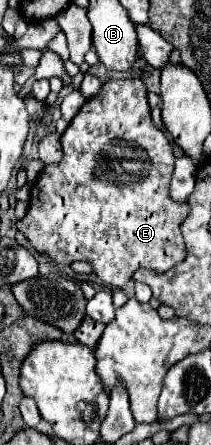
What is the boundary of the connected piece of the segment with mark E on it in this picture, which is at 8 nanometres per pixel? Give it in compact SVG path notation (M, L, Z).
M141 80L105 82L101 92L91 96L71 120L61 136L61 146L65 152L63 160L57 166L45 166L31 190L31 208L27 216L17 222L17 228L37 252L49 254L59 264L77 260L89 262L93 274L115 288L125 288L131 274L139 268L165 272L185 258L181 224L191 208L187 202L175 202L169 196L175 164L173 144L165 132L153 126L147 88Z

